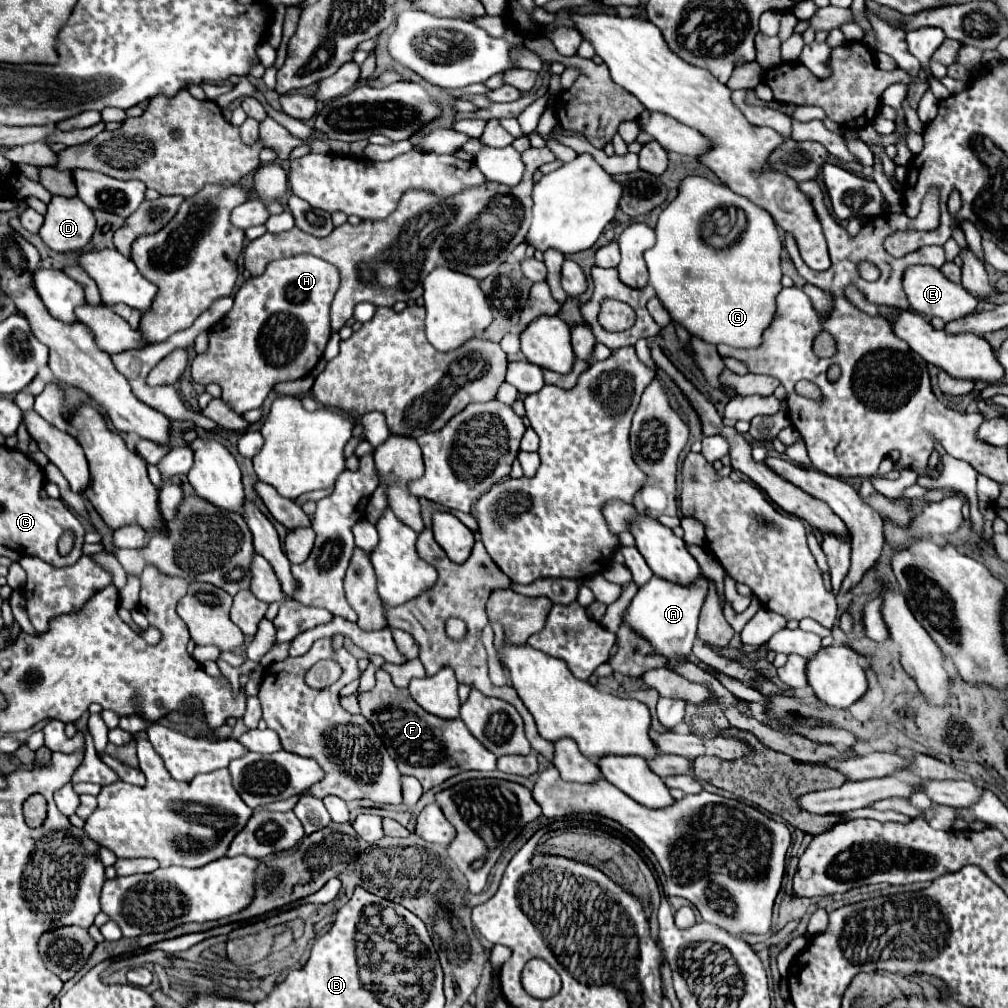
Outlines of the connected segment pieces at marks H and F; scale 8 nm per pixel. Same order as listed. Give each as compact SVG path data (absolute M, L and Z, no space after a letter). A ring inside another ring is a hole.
M297 255L273 261L263 275L241 285L231 311L209 329L209 347L191 365L193 381L221 385L221 399L239 413L261 407L277 383L309 375L323 357L331 335L329 307L337 287L337 267L319 257Z
M377 669L375 673L377 685L371 691L359 693L361 713L371 721L377 735L383 739L389 755L395 759L399 771L403 775L411 775L419 779L425 791L443 781L459 775L459 771L493 771L497 765L497 757L491 751L483 749L473 735L469 735L467 727L461 719L445 721L427 715L409 695L407 689L397 689L387 671Z

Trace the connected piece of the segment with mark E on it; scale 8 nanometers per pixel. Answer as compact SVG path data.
M909 265L903 273L903 291L913 311L927 317L941 317L947 323L975 311L977 307L977 299L965 291L963 285L949 281L937 267L931 265Z

